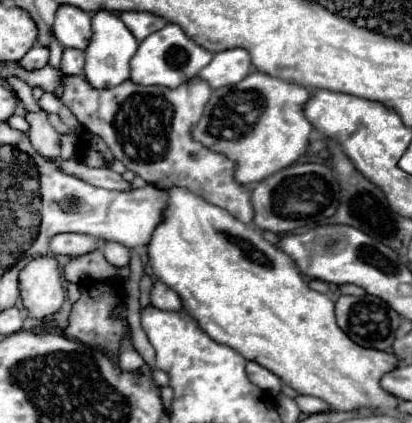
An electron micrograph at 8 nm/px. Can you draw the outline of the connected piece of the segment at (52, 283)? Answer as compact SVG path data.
M39 257L27 263L27 267L21 273L21 299L25 305L25 311L31 319L43 321L47 315L55 315L63 301L65 301L65 279L61 275L61 267L57 265L55 259L49 257Z

